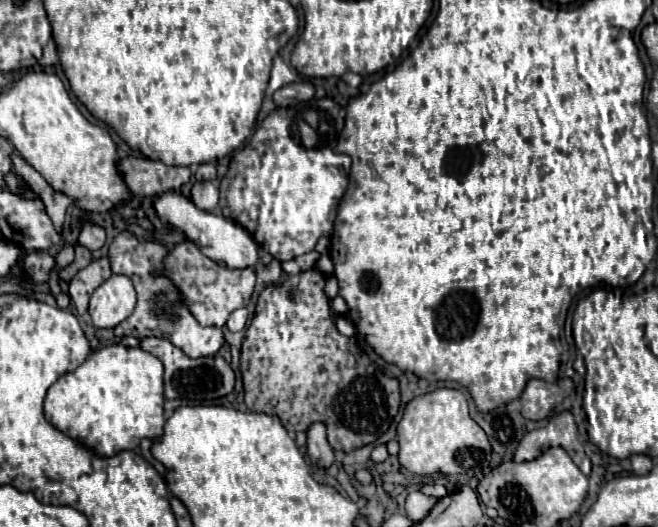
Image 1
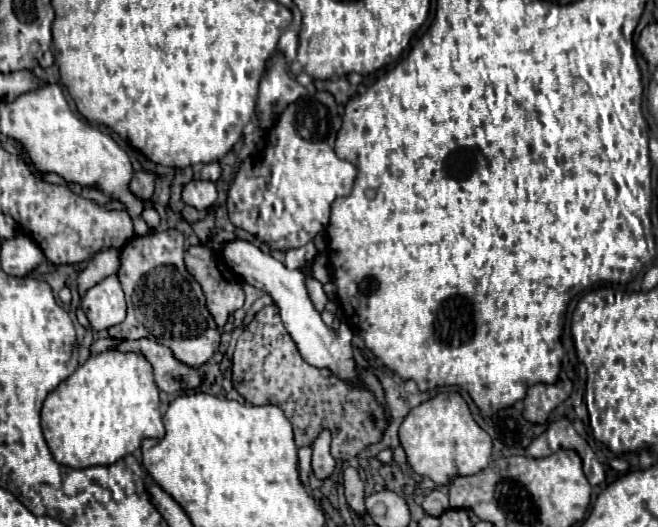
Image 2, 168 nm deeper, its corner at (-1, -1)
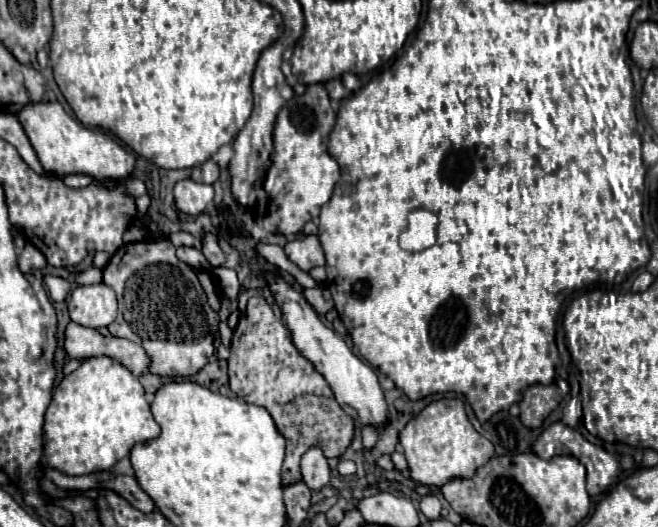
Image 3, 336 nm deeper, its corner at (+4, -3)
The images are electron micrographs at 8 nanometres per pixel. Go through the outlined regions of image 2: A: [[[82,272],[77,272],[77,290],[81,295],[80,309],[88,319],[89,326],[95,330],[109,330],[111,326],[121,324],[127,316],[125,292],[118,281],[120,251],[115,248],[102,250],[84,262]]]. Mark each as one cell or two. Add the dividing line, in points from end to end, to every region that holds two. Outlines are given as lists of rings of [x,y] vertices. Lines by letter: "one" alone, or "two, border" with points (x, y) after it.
A: two, border (116, 274), (107, 275), (90, 286), (81, 295)

